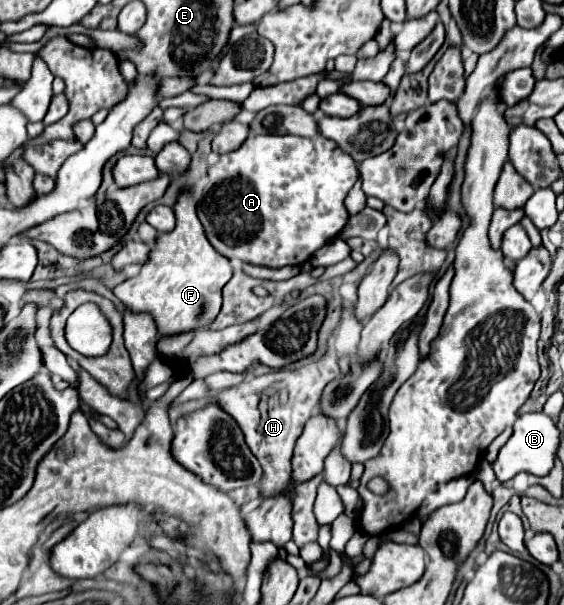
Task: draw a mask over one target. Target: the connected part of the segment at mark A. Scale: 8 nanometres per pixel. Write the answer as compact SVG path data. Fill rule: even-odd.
M250 135L236 151L220 155L220 161L214 167L210 167L208 185L204 187L204 195L202 195L202 201L198 205L198 217L204 225L208 241L214 245L216 251L220 251L228 259L240 259L240 261L248 261L248 263L254 263L254 265L274 267L274 269L286 267L286 265L302 265L304 261L308 261L308 257L314 255L314 251L318 251L330 239L334 239L344 229L344 225L348 223L350 215L344 207L344 197L348 195L348 191L354 187L356 181L358 181L356 163L348 153L344 153L338 147L336 141L330 141L322 135L316 135L312 139L310 137L298 137L298 135Z

